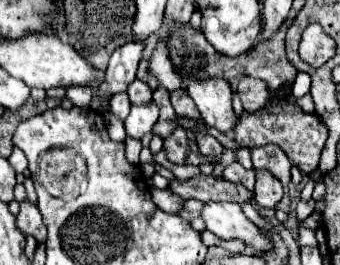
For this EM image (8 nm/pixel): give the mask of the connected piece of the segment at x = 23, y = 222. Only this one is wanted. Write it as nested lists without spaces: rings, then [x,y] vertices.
[[[22,201],[20,203],[20,213],[16,217],[16,227],[28,237],[32,235],[38,243],[44,243],[46,241],[46,227],[42,223],[42,215],[38,211],[36,205],[28,203],[28,201]]]

